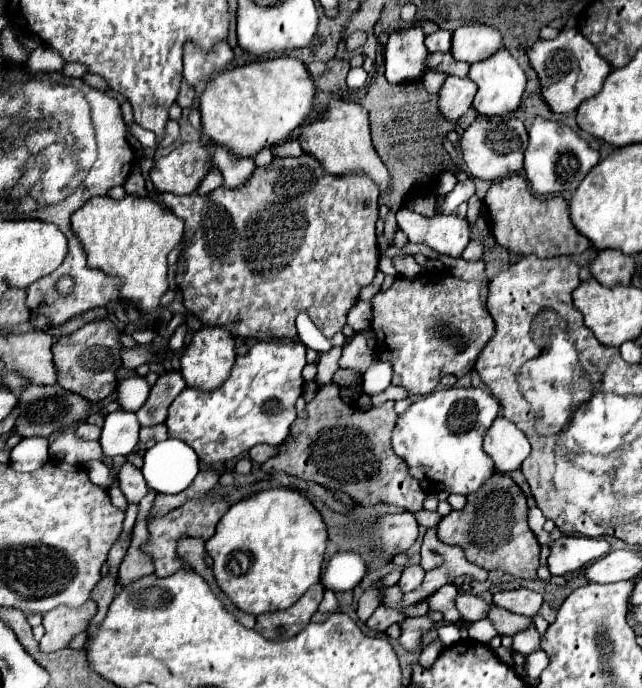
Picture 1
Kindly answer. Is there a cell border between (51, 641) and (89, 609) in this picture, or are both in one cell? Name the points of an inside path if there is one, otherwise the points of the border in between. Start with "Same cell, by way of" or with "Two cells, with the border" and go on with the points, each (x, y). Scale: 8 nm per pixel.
Same cell, by way of (71, 627)

